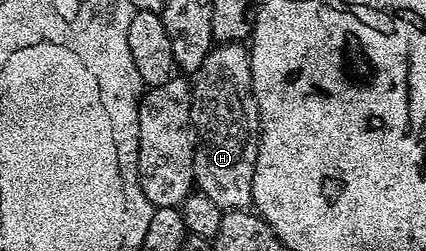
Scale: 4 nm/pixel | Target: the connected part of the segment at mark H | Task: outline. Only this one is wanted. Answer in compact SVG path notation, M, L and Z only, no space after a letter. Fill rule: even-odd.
M229 43L212 46L201 61L201 69L194 72L191 83L191 122L195 125L195 187L224 211L241 211L252 206L253 169L259 152L259 110L251 84L251 56L246 46Z

